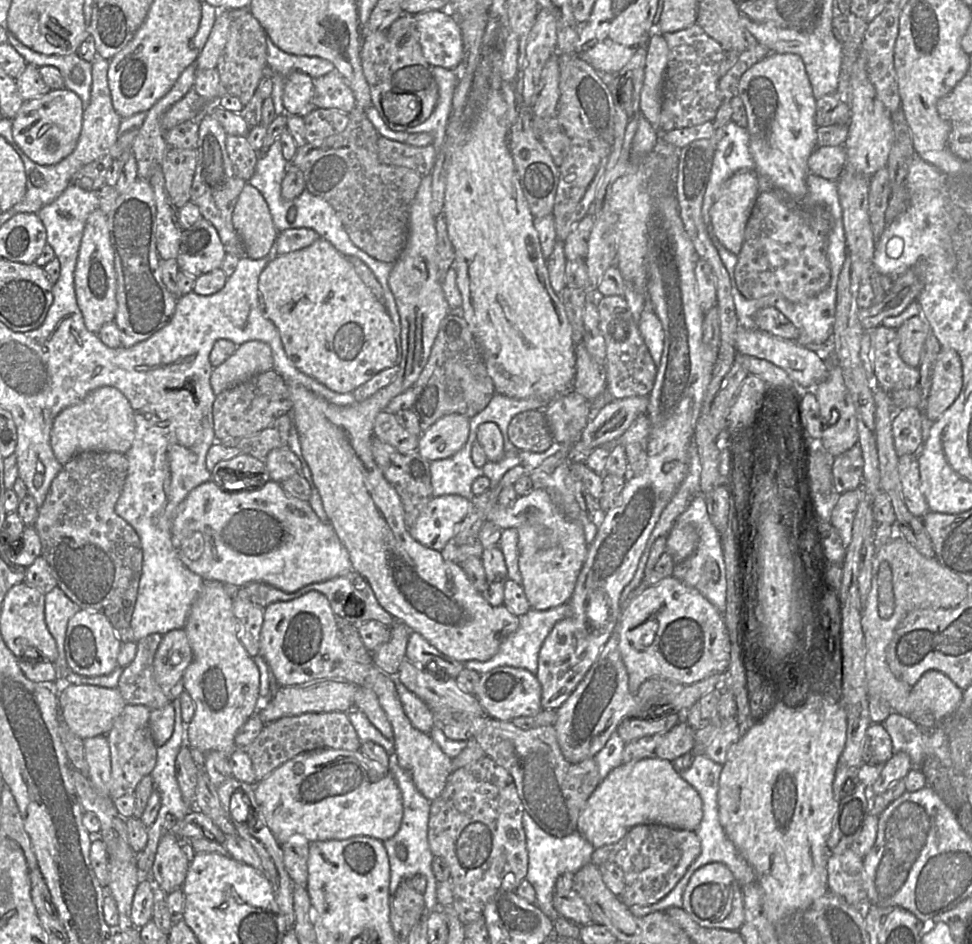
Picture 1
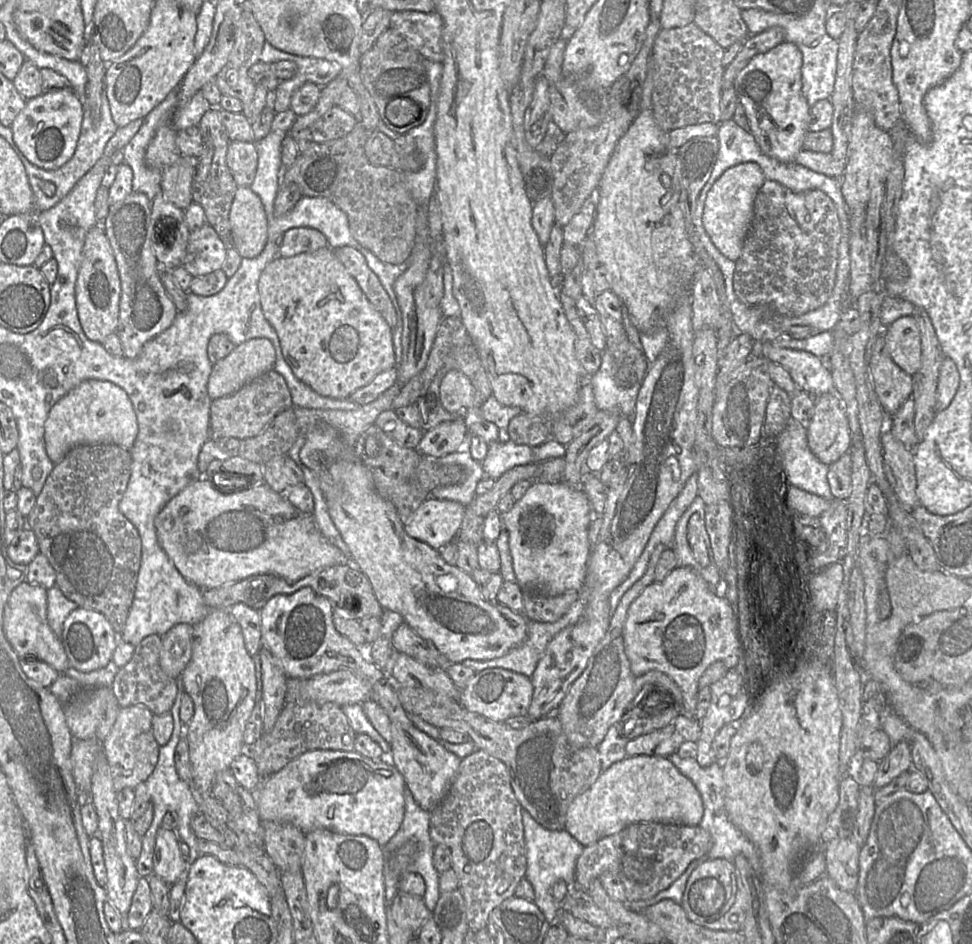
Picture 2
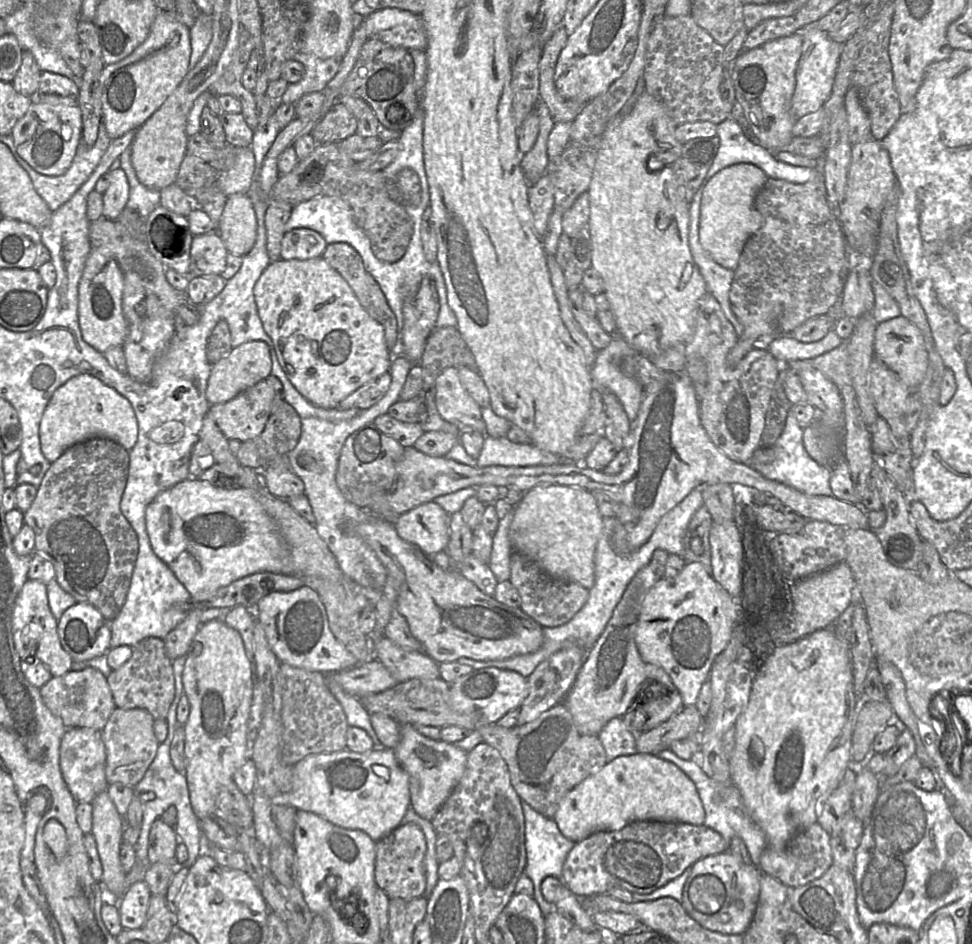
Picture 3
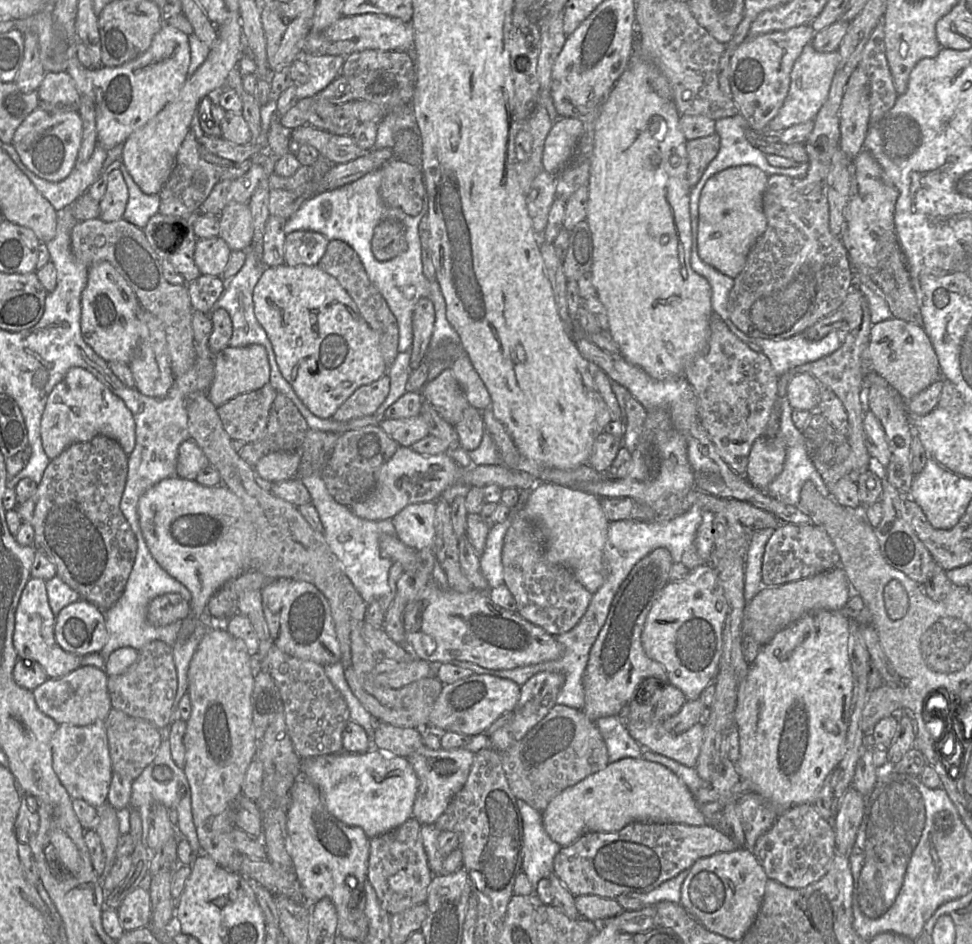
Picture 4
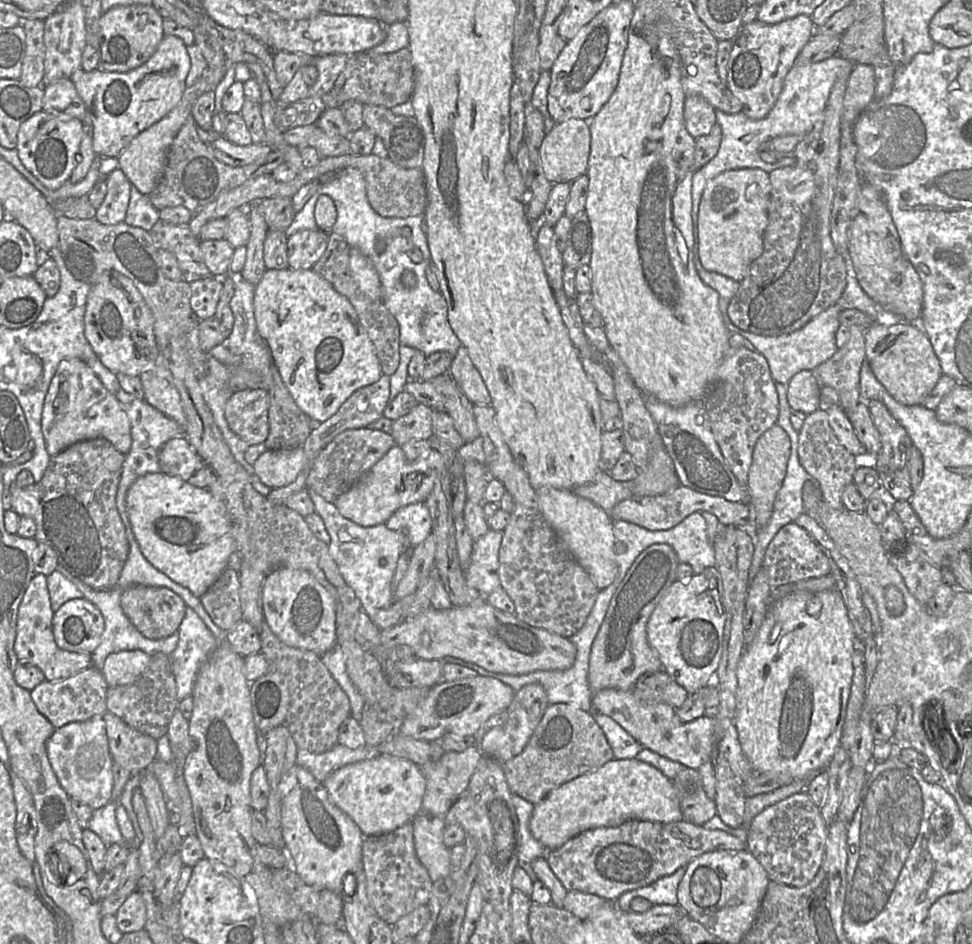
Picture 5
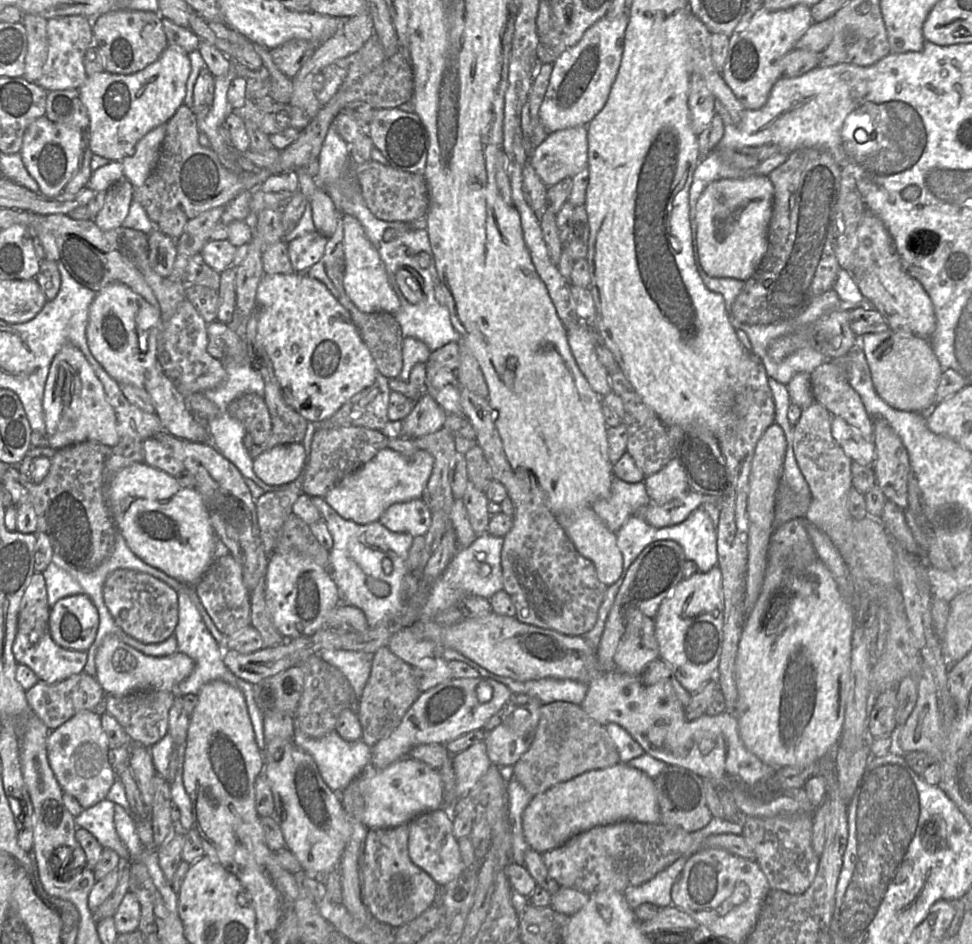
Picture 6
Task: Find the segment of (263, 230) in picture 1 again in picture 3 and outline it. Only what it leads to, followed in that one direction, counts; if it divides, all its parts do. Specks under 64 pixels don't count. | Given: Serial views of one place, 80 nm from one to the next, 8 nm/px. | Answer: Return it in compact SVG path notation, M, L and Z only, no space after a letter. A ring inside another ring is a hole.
M246 193L228 196L217 232L229 253L244 256L252 249L257 237L257 219Z

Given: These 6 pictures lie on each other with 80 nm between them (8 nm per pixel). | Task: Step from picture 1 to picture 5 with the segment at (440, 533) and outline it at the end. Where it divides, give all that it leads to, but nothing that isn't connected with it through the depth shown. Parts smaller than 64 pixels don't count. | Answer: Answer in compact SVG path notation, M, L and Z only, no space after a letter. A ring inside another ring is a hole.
M425 502L399 508L385 525L406 535L408 545L418 546L432 533L432 518Z

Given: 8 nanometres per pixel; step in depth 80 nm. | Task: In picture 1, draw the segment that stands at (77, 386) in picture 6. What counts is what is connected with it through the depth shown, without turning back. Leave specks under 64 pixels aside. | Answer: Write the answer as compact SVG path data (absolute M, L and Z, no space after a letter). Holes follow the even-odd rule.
M103 386L90 392L80 403L62 410L55 418L50 443L56 459L66 464L84 451L126 453L135 438L135 419L132 407L122 392Z

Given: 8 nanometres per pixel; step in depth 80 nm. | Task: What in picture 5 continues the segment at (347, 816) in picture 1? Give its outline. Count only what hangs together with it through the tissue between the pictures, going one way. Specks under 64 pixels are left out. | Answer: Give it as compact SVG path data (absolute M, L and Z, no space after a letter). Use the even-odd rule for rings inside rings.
M377 754L345 765L322 782L331 801L360 828L364 837L392 832L422 812L426 780L415 763Z

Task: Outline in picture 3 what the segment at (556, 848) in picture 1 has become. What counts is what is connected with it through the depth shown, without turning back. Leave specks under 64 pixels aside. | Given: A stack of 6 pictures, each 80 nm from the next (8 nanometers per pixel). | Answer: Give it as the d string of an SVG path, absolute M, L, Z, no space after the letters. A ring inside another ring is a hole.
M521 801L521 807L524 815L525 848L527 857L524 873L533 883L533 899L537 902L542 915L546 916L554 911L555 908L553 904L548 903L544 899L541 892L541 883L546 877L560 879L565 859L575 843L562 835L553 819L548 819L539 814L524 801Z

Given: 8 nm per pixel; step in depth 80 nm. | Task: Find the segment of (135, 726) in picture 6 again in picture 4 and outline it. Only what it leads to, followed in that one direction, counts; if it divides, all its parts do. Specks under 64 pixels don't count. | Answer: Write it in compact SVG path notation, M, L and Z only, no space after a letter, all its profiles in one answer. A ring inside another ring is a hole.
M153 640L138 650L136 661L122 674L108 676L108 693L112 708L131 717L142 718L156 728L169 727L173 721L173 703L177 693L177 672L173 648Z

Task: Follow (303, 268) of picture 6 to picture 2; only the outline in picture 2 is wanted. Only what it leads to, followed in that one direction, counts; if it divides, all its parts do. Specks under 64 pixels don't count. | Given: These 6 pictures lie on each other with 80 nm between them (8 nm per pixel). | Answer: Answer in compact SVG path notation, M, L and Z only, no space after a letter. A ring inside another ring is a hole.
M296 227L287 230L281 239L278 256L291 257L301 253L314 252L328 245L326 237L311 227Z

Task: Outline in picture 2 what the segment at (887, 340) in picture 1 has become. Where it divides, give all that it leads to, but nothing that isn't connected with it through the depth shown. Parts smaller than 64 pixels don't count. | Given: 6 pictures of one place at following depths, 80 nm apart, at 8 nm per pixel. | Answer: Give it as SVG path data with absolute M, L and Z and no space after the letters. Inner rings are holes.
M884 329L878 336L873 347L871 357L871 369L874 379L874 386L878 395L880 404L883 411L888 417L892 417L901 405L910 397L913 393L913 376L902 370L890 357L885 346Z

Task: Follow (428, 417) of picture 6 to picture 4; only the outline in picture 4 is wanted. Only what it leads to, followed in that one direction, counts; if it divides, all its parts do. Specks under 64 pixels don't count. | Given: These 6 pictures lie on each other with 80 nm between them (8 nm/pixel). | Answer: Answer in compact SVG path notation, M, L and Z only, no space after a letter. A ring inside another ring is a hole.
M421 415L405 419L384 418L379 427L402 447L410 447L429 435L428 425Z

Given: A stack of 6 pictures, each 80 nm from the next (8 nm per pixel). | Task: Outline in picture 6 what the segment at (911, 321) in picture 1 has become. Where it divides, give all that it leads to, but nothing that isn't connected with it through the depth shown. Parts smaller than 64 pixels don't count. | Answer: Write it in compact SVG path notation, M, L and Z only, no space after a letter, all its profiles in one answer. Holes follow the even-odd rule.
M891 328L858 338L870 368L874 389L887 404L909 412L928 412L935 405L936 390L944 369L928 339Z

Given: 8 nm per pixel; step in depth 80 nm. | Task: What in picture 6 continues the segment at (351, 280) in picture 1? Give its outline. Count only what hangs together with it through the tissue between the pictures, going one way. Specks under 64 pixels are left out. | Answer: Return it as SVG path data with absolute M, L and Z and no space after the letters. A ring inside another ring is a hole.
M306 273L264 274L256 291L257 341L269 356L285 402L308 422L322 423L350 398L373 385L376 363L348 310L325 284Z

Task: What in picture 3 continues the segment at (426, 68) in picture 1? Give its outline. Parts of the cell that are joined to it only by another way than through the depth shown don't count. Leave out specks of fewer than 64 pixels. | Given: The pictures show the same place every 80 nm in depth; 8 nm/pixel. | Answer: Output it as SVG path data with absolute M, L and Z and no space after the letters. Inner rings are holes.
M368 39L360 50L355 67L341 87L340 96L361 98L373 109L383 126L403 131L421 109L415 89L414 72L415 64L409 50L393 47L379 39ZM394 103L405 107L406 113L402 119L389 118L388 108Z

